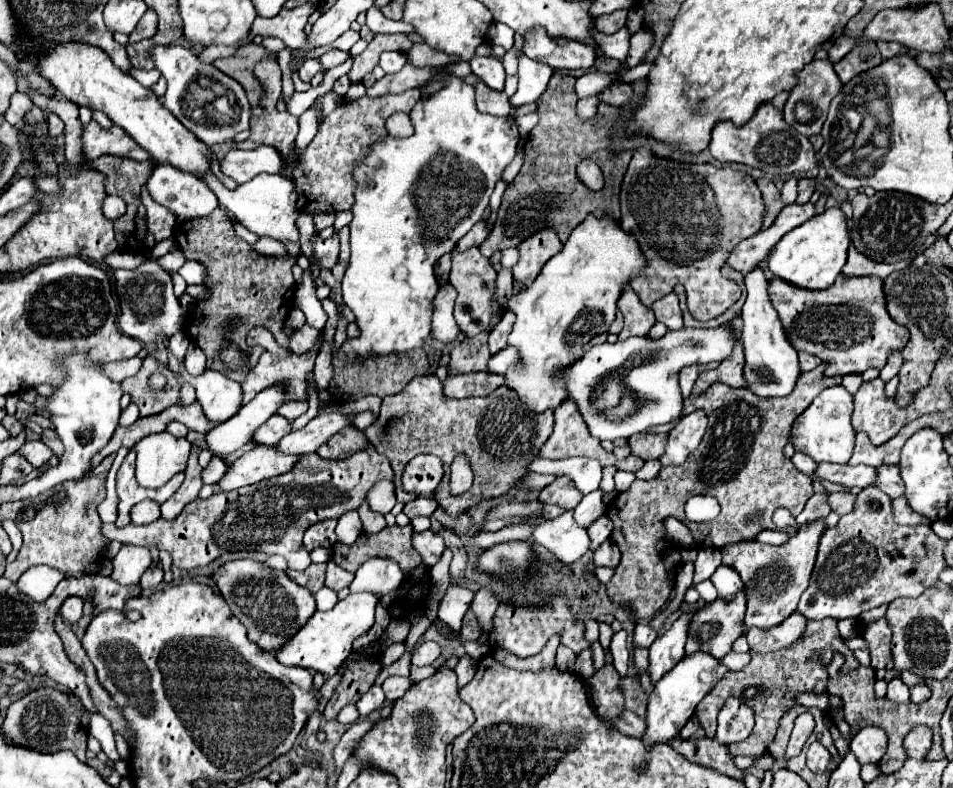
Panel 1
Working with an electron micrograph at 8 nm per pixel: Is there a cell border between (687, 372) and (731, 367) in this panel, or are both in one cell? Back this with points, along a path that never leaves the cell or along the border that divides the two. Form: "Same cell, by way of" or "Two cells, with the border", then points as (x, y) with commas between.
Two cells, with the border (689, 397), (691, 391), (693, 390), (694, 382), (699, 378), (699, 375), (704, 370)

